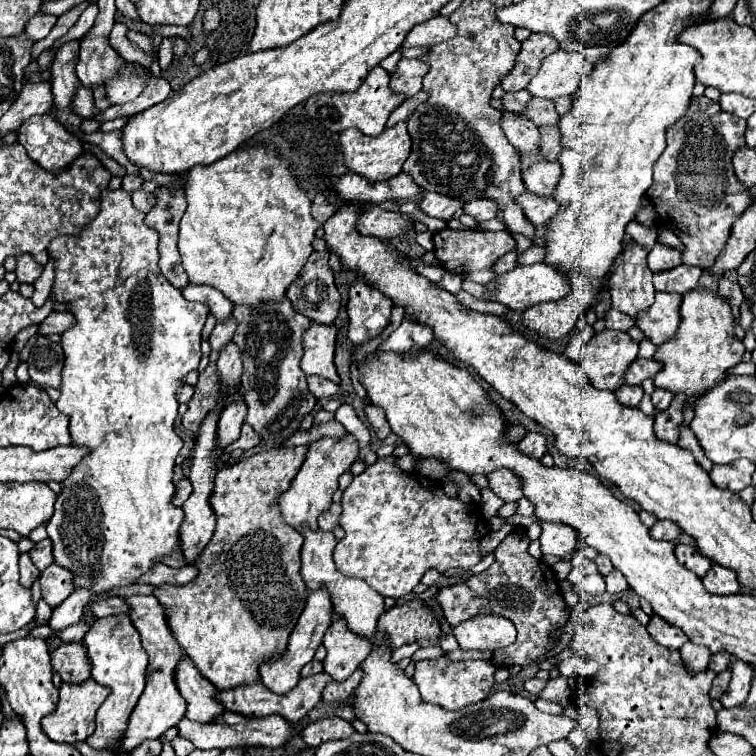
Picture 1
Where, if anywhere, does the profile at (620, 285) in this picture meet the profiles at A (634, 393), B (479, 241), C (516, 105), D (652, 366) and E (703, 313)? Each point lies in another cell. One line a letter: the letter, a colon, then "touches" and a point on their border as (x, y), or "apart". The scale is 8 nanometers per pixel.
A: apart
B: apart
C: apart
D: apart
E: apart

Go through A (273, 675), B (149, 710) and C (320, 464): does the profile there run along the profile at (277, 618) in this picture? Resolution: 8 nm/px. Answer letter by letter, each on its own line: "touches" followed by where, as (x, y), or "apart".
A: touches (288, 639)
B: touches (169, 625)
C: touches (286, 490)

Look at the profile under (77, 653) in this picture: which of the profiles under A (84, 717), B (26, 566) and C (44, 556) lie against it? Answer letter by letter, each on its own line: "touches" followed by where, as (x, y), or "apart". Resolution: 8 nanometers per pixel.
A: touches (76, 682)
B: apart
C: apart

